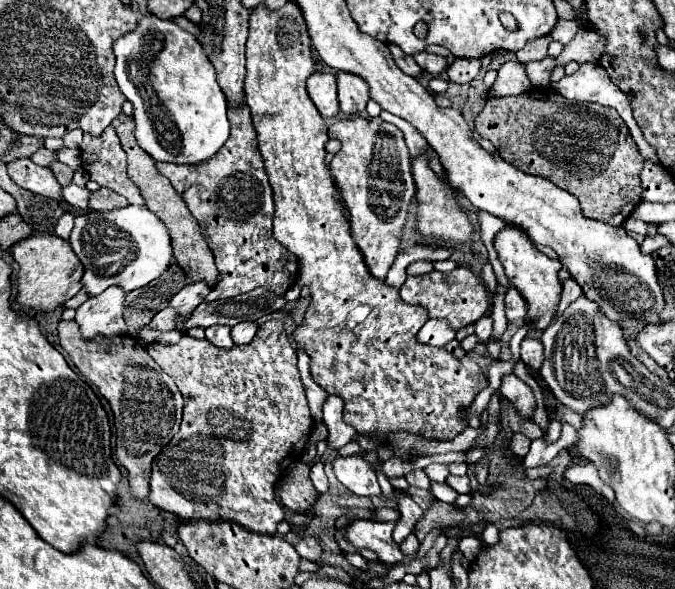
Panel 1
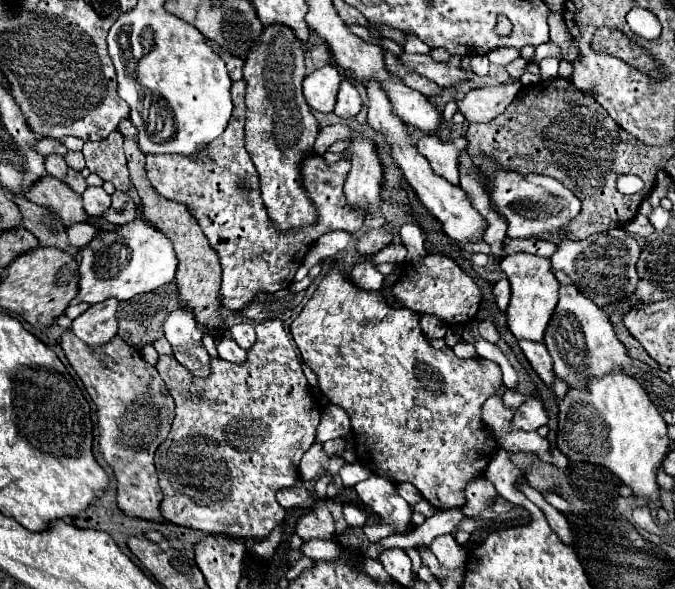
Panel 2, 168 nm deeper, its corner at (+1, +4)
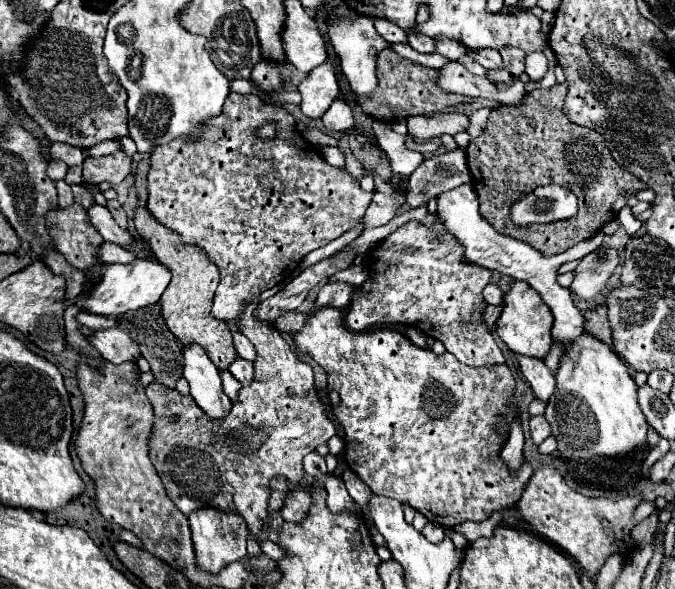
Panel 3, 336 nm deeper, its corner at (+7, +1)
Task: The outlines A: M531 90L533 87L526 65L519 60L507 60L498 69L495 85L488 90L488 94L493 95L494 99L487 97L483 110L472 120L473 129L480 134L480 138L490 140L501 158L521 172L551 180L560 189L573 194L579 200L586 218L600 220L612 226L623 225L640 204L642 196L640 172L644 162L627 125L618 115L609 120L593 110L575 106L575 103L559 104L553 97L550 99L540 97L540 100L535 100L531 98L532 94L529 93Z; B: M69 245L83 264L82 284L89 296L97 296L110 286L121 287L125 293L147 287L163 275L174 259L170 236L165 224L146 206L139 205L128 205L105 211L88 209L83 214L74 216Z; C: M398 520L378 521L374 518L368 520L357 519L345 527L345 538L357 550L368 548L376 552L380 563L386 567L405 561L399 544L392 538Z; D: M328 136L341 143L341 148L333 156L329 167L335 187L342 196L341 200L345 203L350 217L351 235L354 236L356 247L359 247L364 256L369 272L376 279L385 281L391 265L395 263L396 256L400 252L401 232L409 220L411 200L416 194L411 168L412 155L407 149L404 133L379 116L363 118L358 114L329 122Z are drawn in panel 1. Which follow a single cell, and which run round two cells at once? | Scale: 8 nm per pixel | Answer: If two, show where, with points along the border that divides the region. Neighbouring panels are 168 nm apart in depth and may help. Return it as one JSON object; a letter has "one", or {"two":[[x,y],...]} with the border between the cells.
{"A":{"two":[[528,93],[523,92],[516,95],[504,95],[494,98]]},"B":"one","C":"one","D":"one"}

